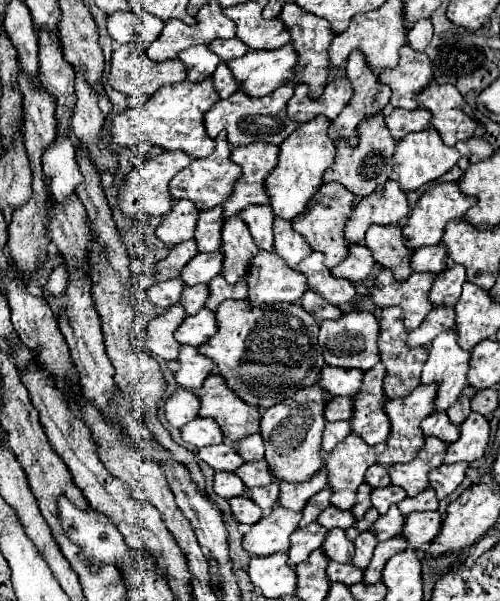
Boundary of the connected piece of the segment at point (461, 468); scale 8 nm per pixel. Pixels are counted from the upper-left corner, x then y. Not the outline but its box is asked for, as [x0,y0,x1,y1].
[430,462,470,500]

